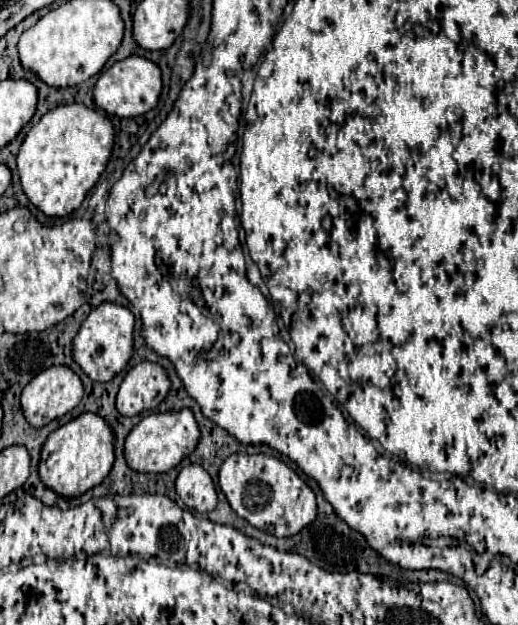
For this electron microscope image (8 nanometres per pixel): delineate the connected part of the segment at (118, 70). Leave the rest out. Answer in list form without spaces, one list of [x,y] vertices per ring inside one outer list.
[[[128,56],[100,74],[94,88],[94,104],[100,106],[110,116],[134,118],[152,110],[160,100],[160,92],[162,92],[162,70],[158,68],[158,64],[144,56]]]

